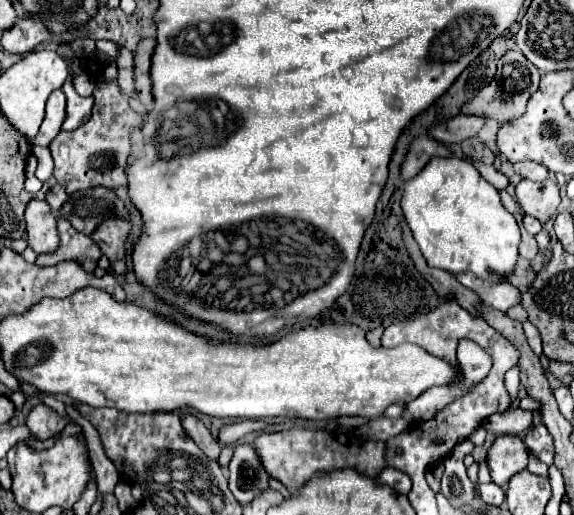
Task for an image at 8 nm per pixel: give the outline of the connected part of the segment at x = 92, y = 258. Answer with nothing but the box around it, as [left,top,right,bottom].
[38,220,102,272]

